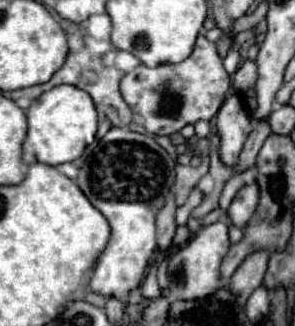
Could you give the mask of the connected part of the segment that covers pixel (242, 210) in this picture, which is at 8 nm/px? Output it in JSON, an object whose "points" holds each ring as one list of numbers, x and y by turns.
{"points":[[250,184,250,186,244,186,236,198,232,200,230,204,230,210,228,210,228,218,234,226,238,228,244,228,248,224,248,218,252,218,254,210,256,210,256,204,258,204,258,186,256,184]]}

